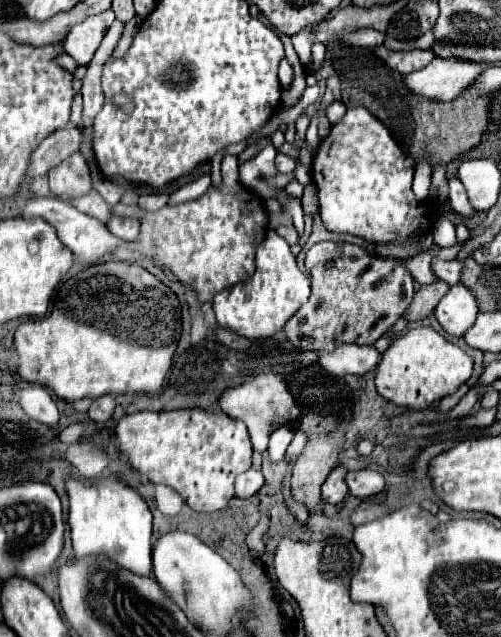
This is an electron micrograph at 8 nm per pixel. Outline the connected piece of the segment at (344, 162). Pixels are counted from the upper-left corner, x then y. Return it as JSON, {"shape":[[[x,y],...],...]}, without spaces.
{"shape":[[[363,107],[347,109],[345,117],[321,141],[311,163],[323,225],[333,233],[349,233],[371,243],[407,241],[429,231],[433,225],[431,207],[417,203],[411,191],[413,171],[411,159],[401,153],[377,117],[371,117]]]}

